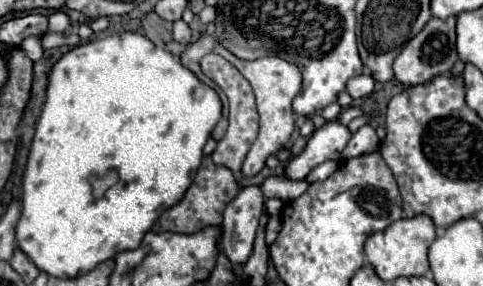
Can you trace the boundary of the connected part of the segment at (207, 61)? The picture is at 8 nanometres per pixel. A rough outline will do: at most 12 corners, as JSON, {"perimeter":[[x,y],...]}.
{"perimeter":[[218,54],[202,72],[224,90],[230,124],[212,160],[240,174],[258,134],[252,86]]}

